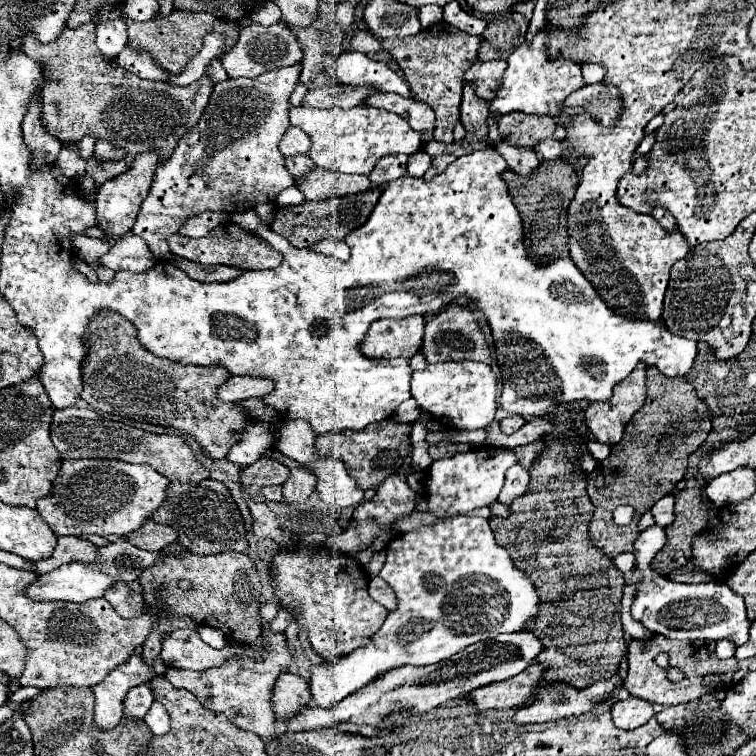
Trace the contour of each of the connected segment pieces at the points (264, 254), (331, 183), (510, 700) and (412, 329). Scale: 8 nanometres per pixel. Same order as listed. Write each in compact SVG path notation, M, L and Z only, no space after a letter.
M233 221L221 223L219 227L215 227L213 231L209 231L209 235L199 237L199 239L191 239L185 235L171 235L167 239L171 253L185 257L189 261L195 263L203 263L203 265L235 265L235 267L243 267L243 269L275 269L281 265L281 253L275 251L265 239L253 235L251 231L245 231L243 227L239 227Z
M315 167L311 173L305 175L303 183L297 183L303 195L309 201L325 201L331 197L345 197L353 193L363 193L371 187L367 175L347 175L339 171L323 171Z
M531 663L525 671L505 681L489 683L485 687L479 687L477 691L471 691L467 699L475 707L475 711L519 707L533 693L533 687L541 681L543 669L545 667L541 667L539 663Z
M411 315L407 319L379 319L367 331L363 353L367 357L413 357L419 351L425 319Z

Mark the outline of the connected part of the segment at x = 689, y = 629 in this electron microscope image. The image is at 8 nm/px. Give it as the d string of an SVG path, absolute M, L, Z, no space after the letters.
M655 523L643 531L639 531L637 539L633 541L633 555L635 555L635 571L639 569L643 579L637 583L637 591L633 595L631 615L639 623L645 625L655 635L663 635L669 639L701 639L701 641L719 641L729 639L733 643L745 645L749 639L749 619L745 613L743 597L733 593L727 583L721 581L709 581L709 583L675 583L667 577L661 577L651 569L651 561L657 551L665 545L667 537L665 531Z

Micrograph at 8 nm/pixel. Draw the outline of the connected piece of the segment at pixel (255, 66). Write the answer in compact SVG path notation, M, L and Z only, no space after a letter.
M281 21L271 27L261 27L261 25L249 23L241 29L241 35L239 35L235 47L223 55L221 63L223 63L229 77L257 77L257 75L271 71L275 67L293 65L301 57L303 57L303 51L297 43L297 37Z

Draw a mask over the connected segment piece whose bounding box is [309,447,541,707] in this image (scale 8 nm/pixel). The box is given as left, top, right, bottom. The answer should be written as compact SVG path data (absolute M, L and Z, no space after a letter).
M479 447L467 453L455 453L451 459L433 461L429 467L429 477L425 481L425 495L427 495L427 511L437 517L433 525L419 527L415 531L403 533L395 537L387 545L387 561L381 569L381 577L387 585L395 591L397 609L389 611L381 629L369 639L367 645L351 651L349 655L341 657L337 663L321 663L311 665L311 695L319 707L335 707L347 695L355 693L357 689L371 683L381 673L403 667L403 665L431 665L449 655L463 651L465 647L477 641L491 641L499 633L513 633L523 631L529 619L537 617L539 609L539 595L533 589L533 583L513 567L511 557L503 547L495 543L487 519L471 515L471 510L485 507L497 501L501 493L505 471L517 463L517 455L513 449L499 449L499 447Z

